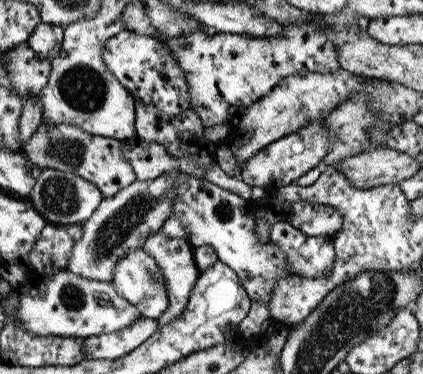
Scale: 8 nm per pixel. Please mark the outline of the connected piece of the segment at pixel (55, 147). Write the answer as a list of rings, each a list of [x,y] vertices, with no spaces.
[[[42,121],[34,131],[31,141],[22,148],[22,152],[32,164],[42,169],[54,169],[72,172],[84,180],[95,184],[103,194],[103,198],[112,198],[120,189],[135,181],[136,175],[130,163],[121,152],[122,140],[96,136],[84,132],[81,128],[68,123],[50,124]]]

